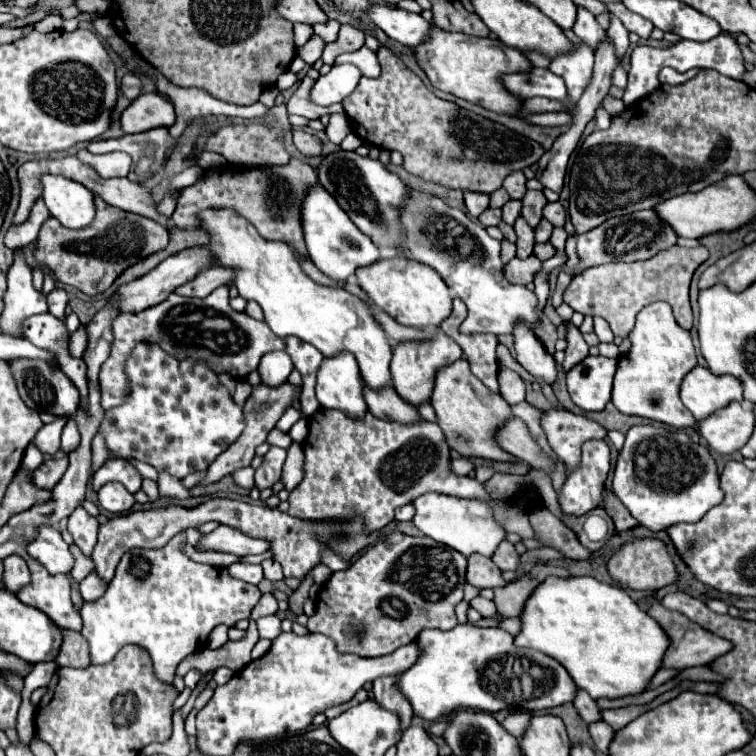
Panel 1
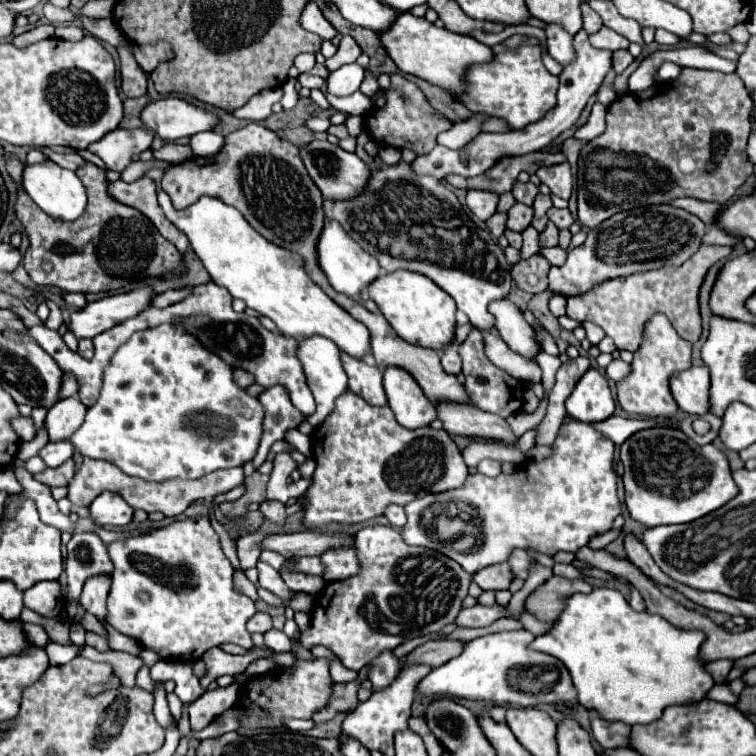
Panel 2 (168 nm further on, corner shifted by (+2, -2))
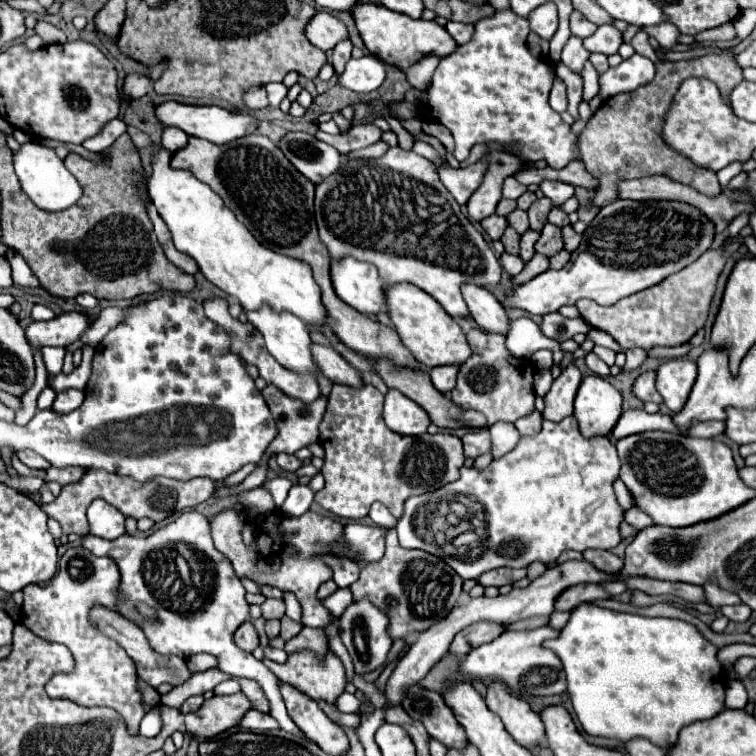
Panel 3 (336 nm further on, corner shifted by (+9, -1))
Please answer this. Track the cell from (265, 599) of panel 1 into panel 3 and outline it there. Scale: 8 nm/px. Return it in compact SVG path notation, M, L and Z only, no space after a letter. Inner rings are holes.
M243 622L235 632L235 642L239 648L253 652L259 646L259 634L251 622Z

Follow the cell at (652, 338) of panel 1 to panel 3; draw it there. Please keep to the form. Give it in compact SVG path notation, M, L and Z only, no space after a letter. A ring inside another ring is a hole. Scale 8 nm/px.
M655 370L643 372L639 374L639 378L633 382L633 394L641 400L641 402L655 402L655 404L663 404L663 398L659 396L659 392L655 390Z

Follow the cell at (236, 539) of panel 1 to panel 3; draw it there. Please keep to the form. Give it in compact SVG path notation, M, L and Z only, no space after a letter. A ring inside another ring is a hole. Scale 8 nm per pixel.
M351 522L345 526L341 540L331 544L329 548L355 560L373 562L379 560L379 556L383 556L385 552L383 536L385 536L383 528L371 528L371 526Z

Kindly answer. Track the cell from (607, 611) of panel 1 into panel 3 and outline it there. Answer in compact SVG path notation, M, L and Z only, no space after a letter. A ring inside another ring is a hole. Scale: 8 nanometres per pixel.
M583 602L571 612L561 634L543 642L563 662L569 682L569 696L583 730L591 736L631 740L643 736L655 746L671 746L681 728L691 722L713 718L723 710L725 682L717 662L717 646L713 646L693 624L675 618L647 618L639 614L615 612L593 602Z

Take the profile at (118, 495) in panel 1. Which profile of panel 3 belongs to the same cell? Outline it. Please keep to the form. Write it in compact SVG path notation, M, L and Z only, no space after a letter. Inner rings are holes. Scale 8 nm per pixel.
M93 500L87 510L87 518L89 532L93 536L113 540L125 534L125 516L117 508L111 508L111 504L107 504L105 500Z

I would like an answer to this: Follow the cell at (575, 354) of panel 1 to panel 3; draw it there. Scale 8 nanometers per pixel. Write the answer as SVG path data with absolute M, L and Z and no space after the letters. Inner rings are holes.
M569 364L559 378L553 380L551 390L545 394L545 410L543 418L551 422L561 422L563 418L573 414L573 398L581 382L581 372L575 364Z

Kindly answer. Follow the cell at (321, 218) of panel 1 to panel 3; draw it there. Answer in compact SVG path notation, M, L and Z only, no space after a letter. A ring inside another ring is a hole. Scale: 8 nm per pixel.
M351 256L345 260L331 260L331 282L335 288L335 294L355 310L363 314L377 314L385 312L385 298L383 298L383 284L379 280L377 268L367 262L359 262Z

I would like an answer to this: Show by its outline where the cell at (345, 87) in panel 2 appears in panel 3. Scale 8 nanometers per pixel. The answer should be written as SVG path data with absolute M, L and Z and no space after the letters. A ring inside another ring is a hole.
M363 56L359 60L351 58L345 72L337 76L337 84L355 92L371 92L381 86L385 78L385 62L375 56Z

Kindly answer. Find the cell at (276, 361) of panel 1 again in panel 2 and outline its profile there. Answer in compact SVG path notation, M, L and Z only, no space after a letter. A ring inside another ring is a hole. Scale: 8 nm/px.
M270 387L260 395L260 401L266 407L266 417L264 417L264 435L262 435L262 445L258 447L258 453L254 457L254 469L258 469L268 453L272 443L284 441L288 429L298 429L298 425L306 419L304 413L300 413L292 403L282 387Z

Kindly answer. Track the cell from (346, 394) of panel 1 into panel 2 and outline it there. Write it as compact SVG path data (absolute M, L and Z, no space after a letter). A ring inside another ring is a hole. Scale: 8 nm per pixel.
M308 337L304 341L298 341L296 357L302 363L308 387L310 387L314 399L316 399L316 411L308 417L308 423L312 427L318 427L324 421L324 417L334 409L334 401L348 389L348 385L346 385L346 373L344 373L342 363L340 363L340 351L326 337Z

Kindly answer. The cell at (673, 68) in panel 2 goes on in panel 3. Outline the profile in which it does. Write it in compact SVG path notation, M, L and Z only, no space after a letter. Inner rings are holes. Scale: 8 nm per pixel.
M633 54L629 60L623 60L617 68L609 68L599 76L599 94L603 100L621 94L633 92L635 88L649 84L655 78L655 62L641 54Z

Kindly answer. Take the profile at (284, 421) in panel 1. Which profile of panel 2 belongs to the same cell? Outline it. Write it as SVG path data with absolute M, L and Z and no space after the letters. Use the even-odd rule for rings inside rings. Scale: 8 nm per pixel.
M294 429L294 433L290 433L290 437L286 437L286 441L290 441L302 455L312 457L312 445L310 439L306 435L302 435L298 429Z

